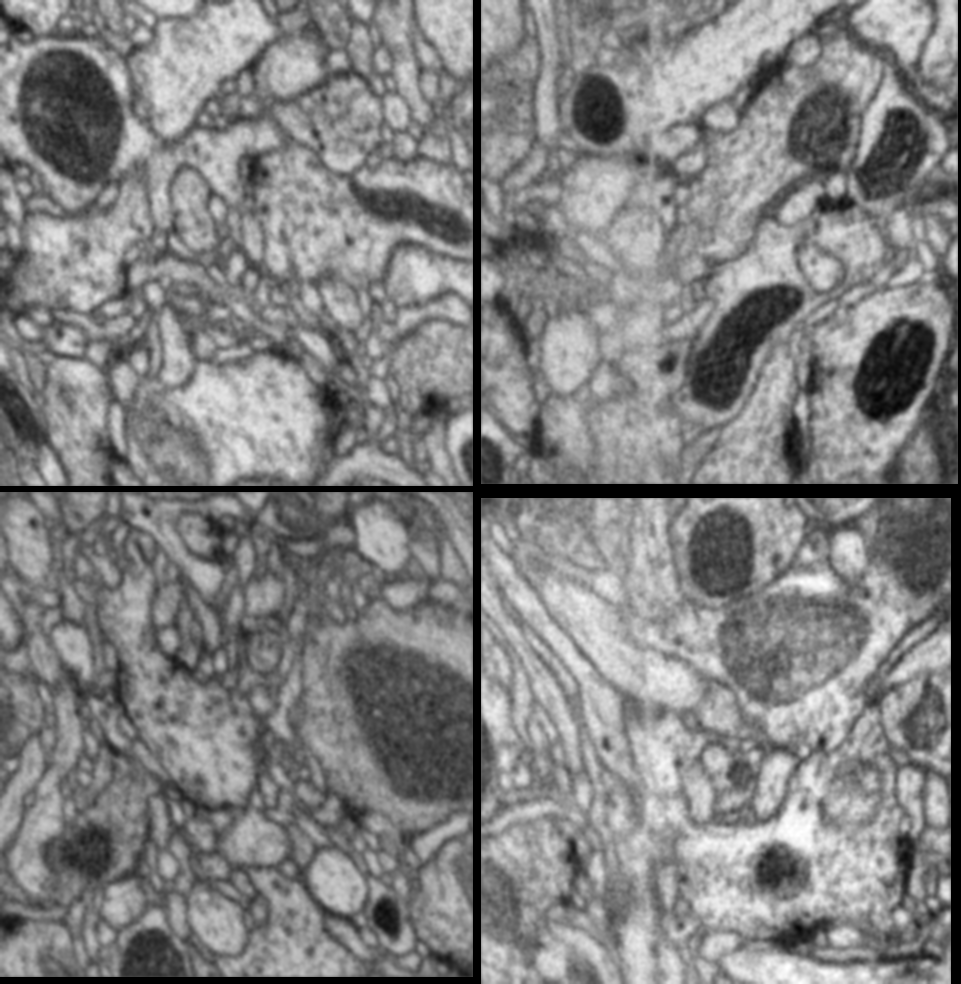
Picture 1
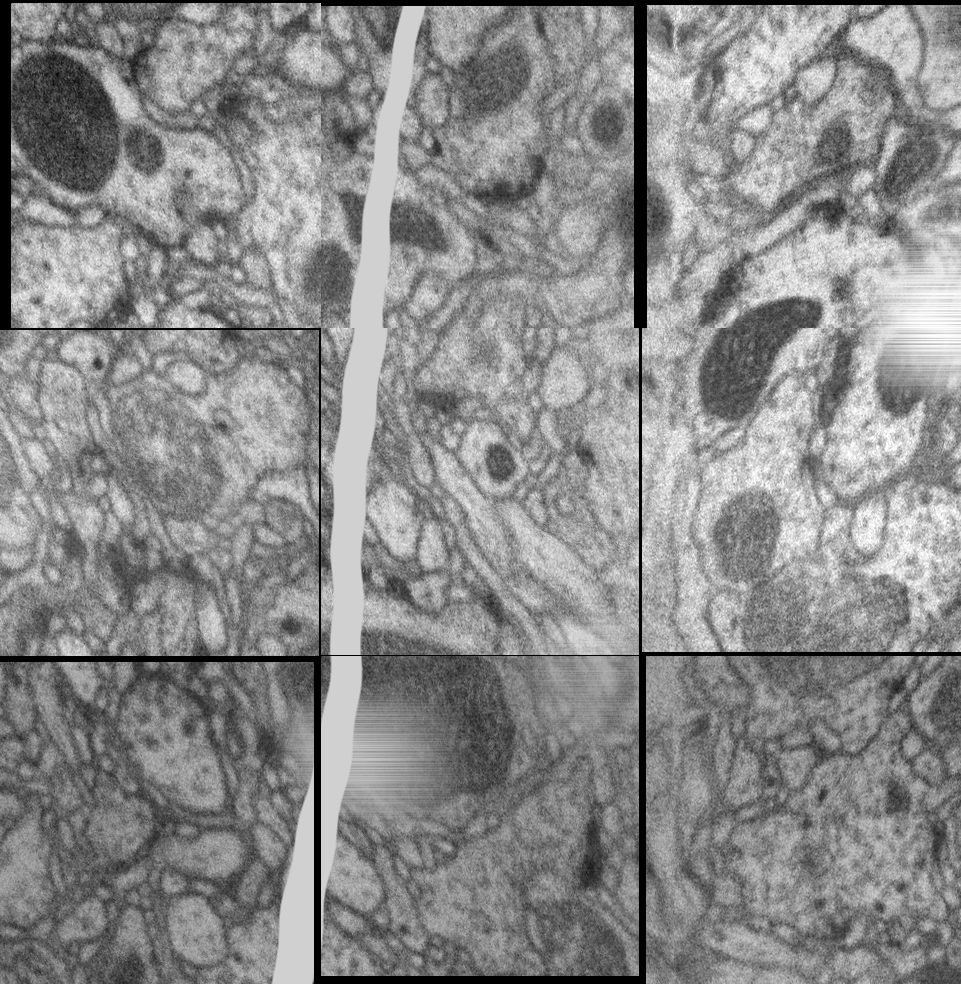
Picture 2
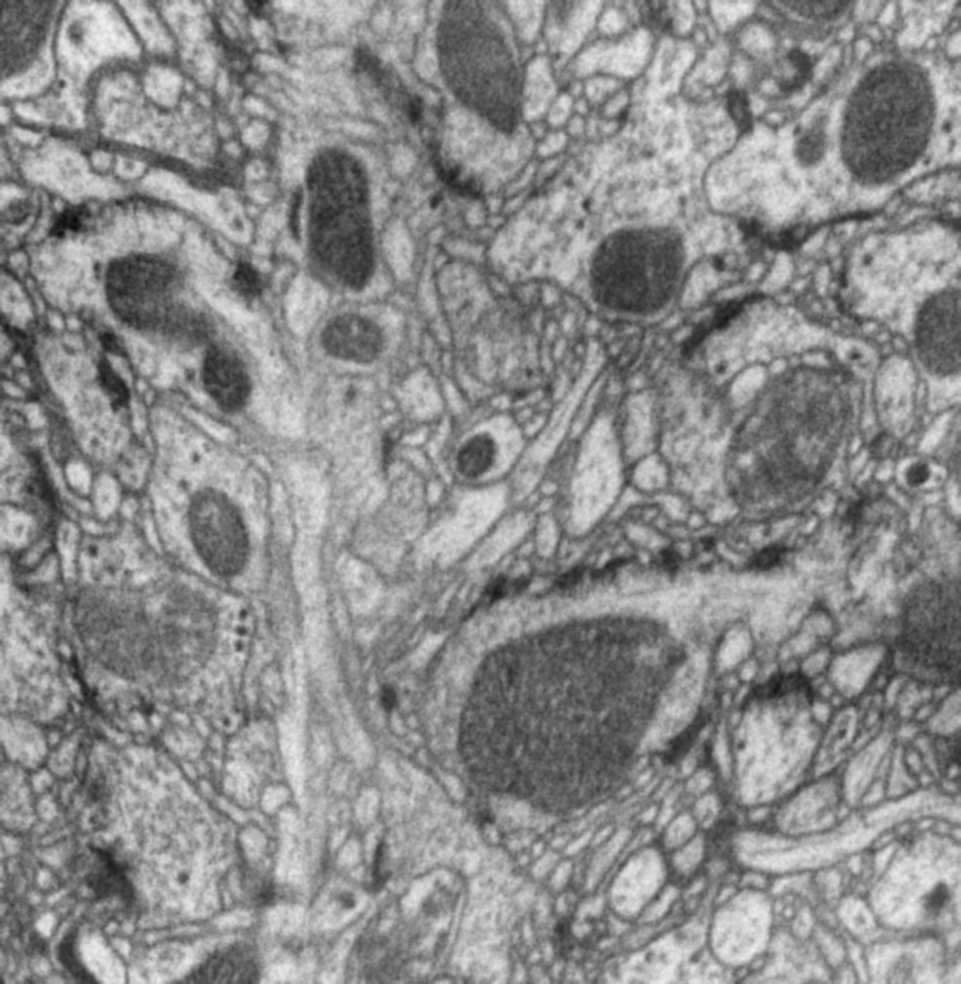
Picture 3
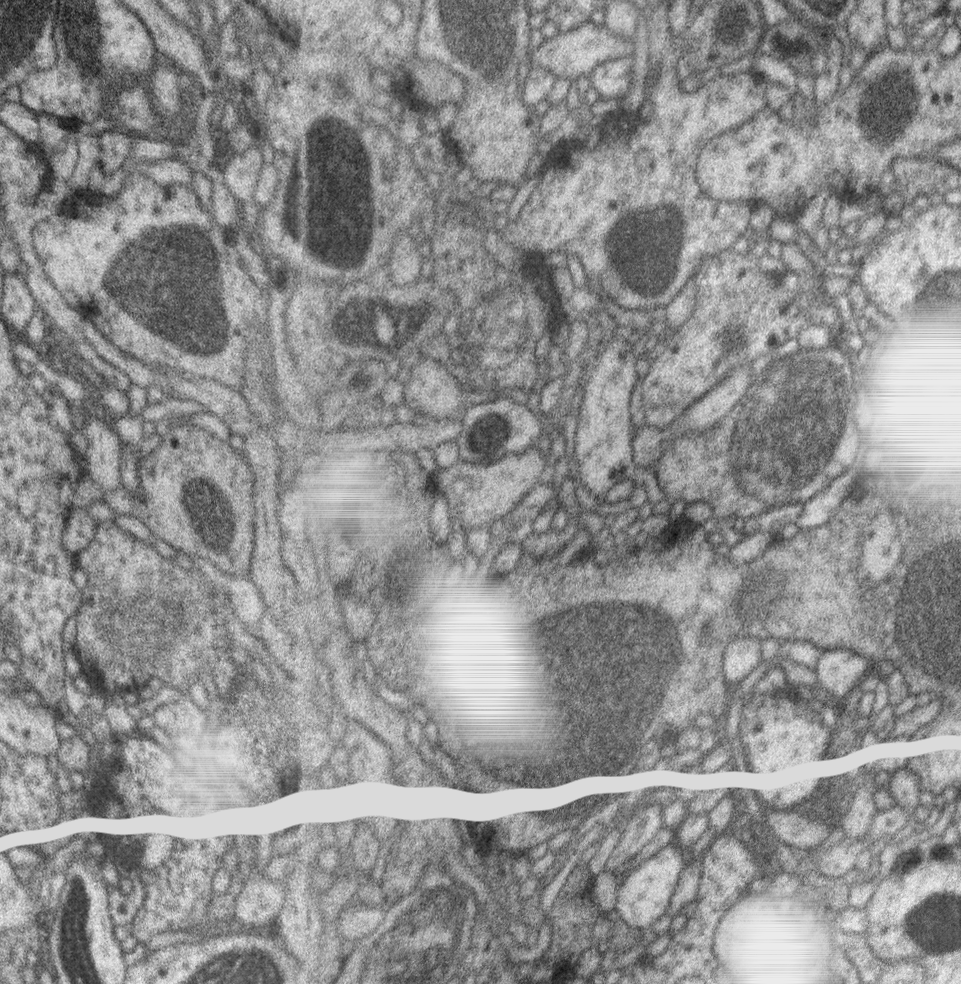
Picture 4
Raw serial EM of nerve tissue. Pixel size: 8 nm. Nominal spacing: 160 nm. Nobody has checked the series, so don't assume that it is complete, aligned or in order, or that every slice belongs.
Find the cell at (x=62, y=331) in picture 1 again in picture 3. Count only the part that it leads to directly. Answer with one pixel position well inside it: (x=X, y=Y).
(x=757, y=331)

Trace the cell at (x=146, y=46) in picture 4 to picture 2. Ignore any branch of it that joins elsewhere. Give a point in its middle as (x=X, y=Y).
(x=893, y=39)

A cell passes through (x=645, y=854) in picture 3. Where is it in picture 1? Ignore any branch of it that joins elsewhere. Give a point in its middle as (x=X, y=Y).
(x=335, y=883)

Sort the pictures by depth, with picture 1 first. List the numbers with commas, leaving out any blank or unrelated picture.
1, 2, 3, 4

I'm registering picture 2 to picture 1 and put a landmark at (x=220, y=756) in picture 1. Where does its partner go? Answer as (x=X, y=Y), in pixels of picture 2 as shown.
(x=207, y=766)

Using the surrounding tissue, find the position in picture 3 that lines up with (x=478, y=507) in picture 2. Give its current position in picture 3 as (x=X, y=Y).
(x=493, y=507)

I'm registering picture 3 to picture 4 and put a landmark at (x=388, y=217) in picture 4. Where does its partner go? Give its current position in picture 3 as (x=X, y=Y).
(x=390, y=232)

